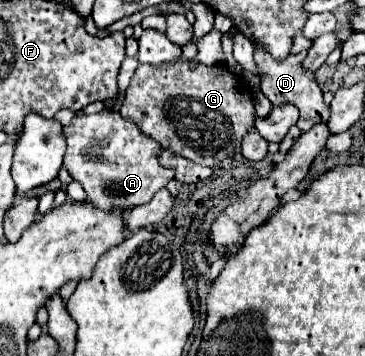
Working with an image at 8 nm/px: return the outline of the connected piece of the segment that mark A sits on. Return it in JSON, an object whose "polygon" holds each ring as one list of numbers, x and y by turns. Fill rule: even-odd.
{"polygon":[[110,110,88,116,74,116,72,122,64,126,64,168,74,180,82,184,84,192,88,194,88,202,94,204,94,208,100,208,104,212,118,208,126,212,134,206,150,202,152,196,158,190,166,188,166,184,174,178,174,170,164,168,158,160,162,146,134,126,134,122]]}

